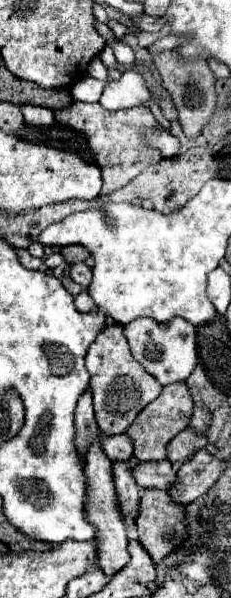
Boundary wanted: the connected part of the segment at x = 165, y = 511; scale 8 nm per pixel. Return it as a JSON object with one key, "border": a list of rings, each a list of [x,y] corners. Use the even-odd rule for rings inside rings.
{"border":[[[141,489],[137,531],[139,531],[139,541],[149,551],[149,555],[155,559],[155,563],[159,563],[167,553],[171,553],[175,547],[179,547],[183,539],[187,539],[183,513],[185,513],[185,507],[175,503],[165,491],[161,491],[161,489]]]}

